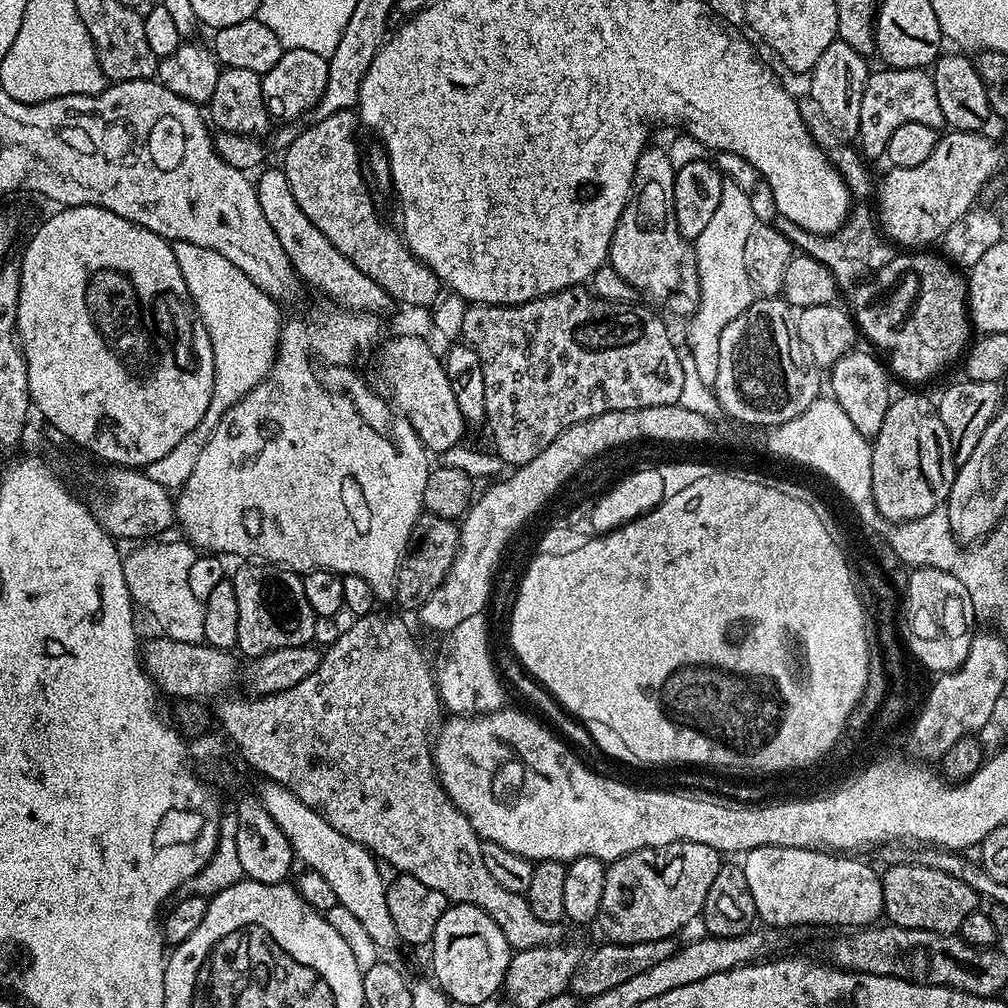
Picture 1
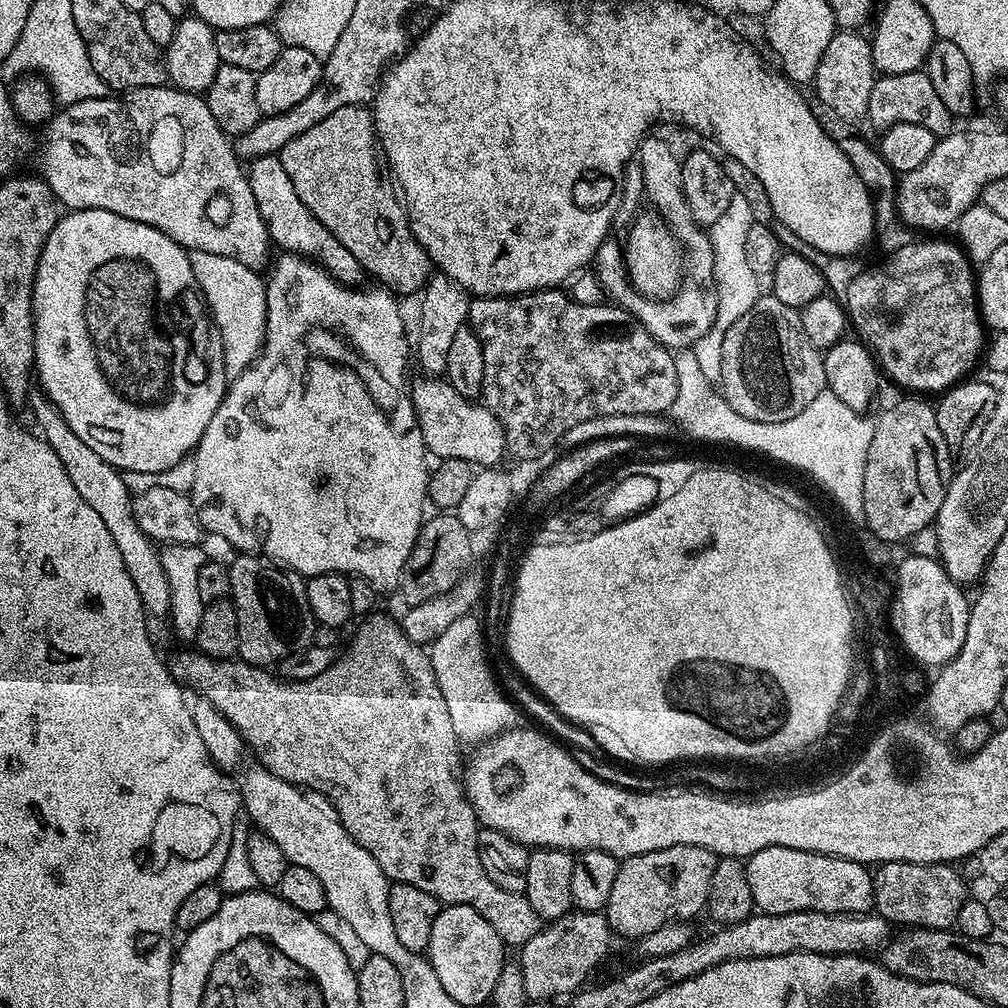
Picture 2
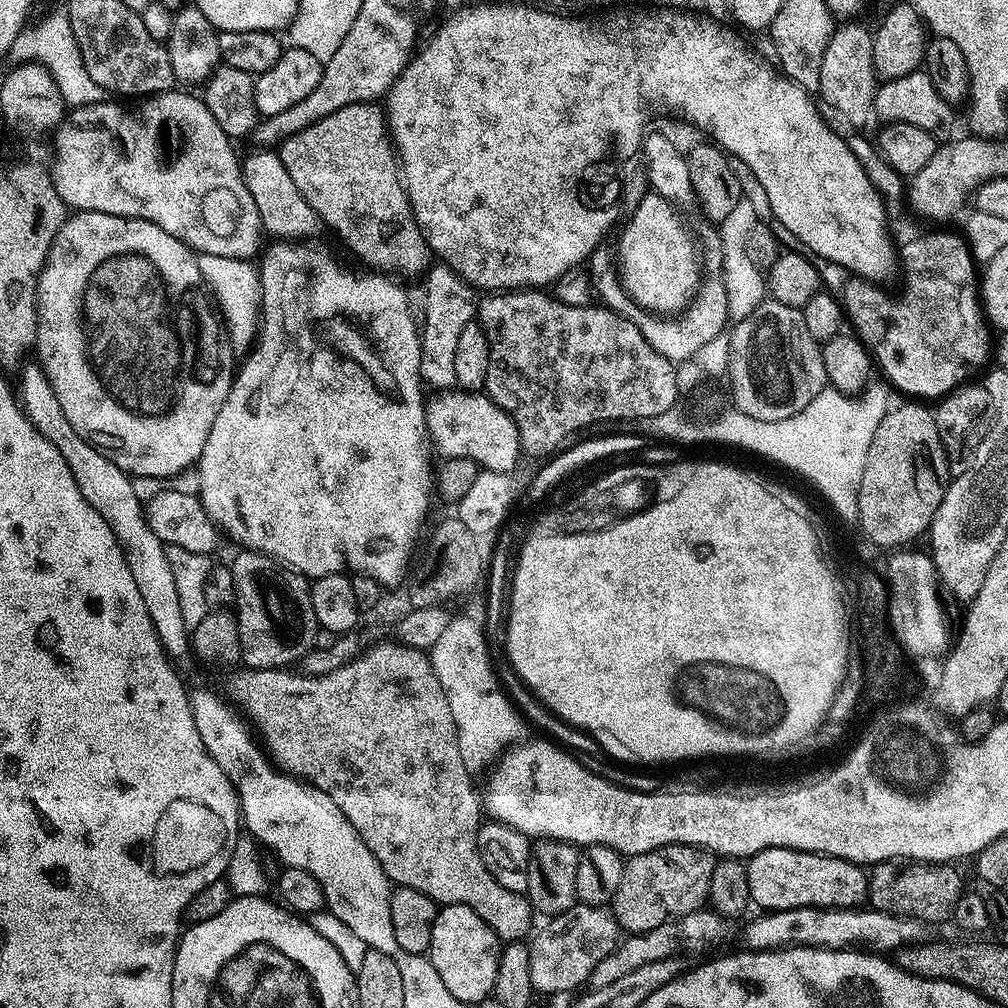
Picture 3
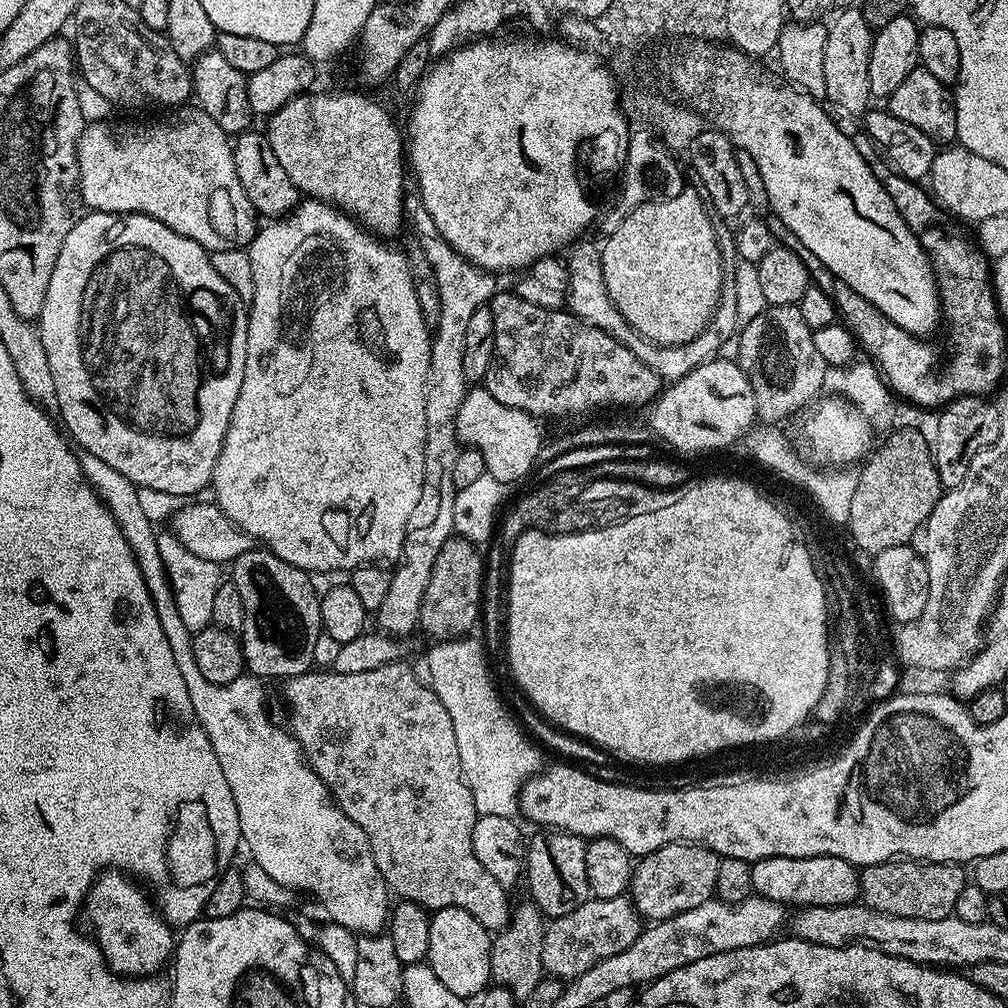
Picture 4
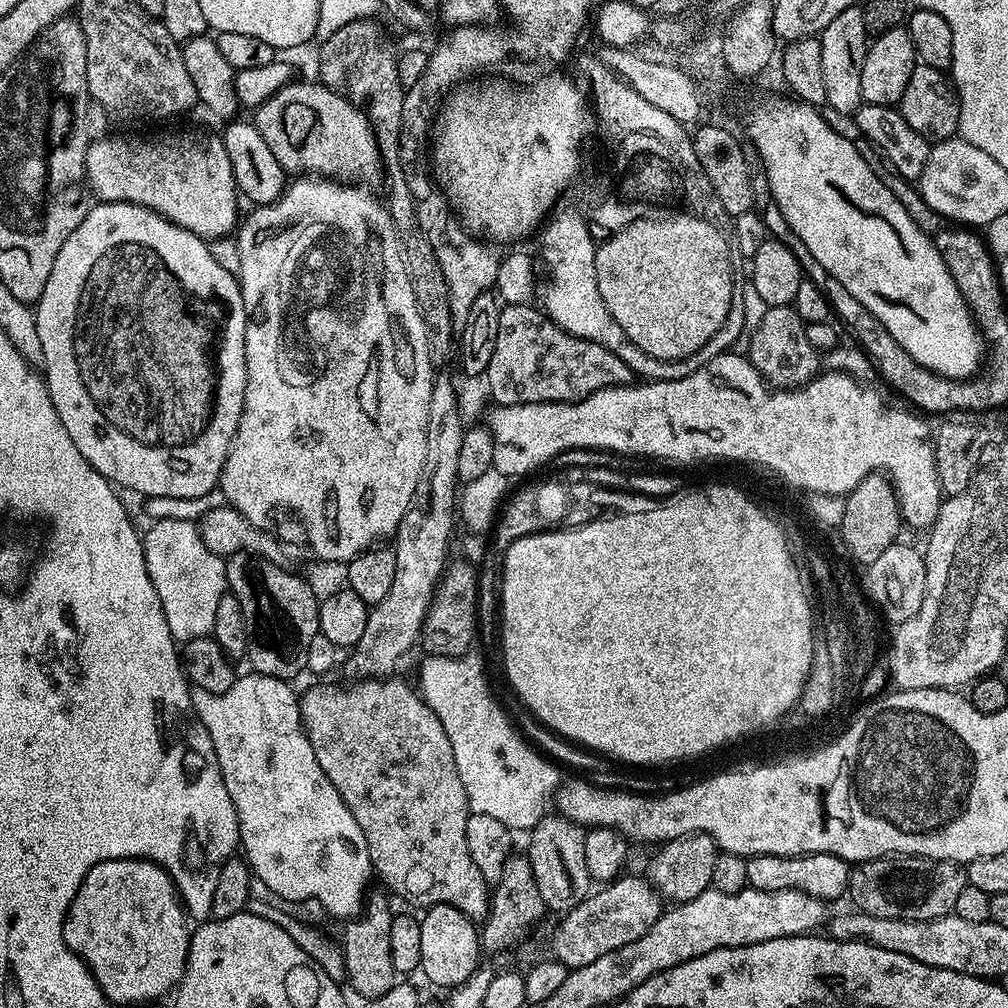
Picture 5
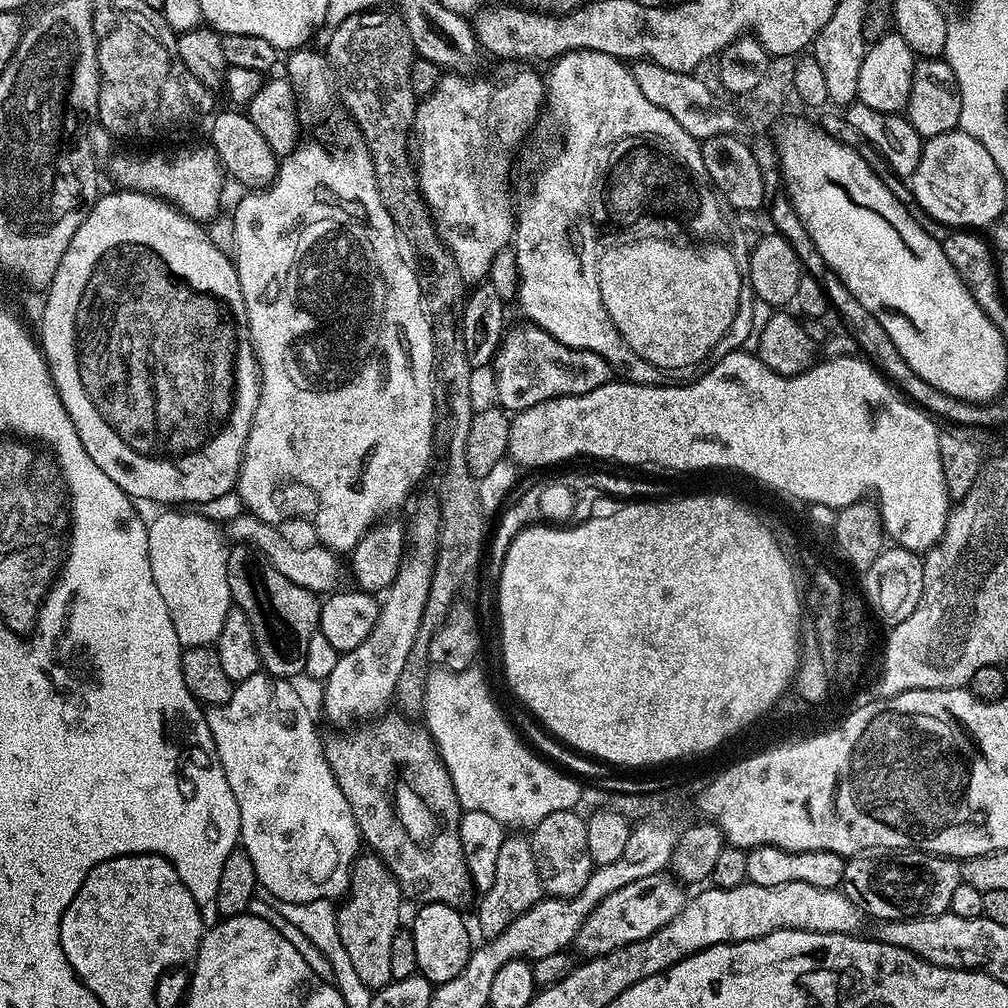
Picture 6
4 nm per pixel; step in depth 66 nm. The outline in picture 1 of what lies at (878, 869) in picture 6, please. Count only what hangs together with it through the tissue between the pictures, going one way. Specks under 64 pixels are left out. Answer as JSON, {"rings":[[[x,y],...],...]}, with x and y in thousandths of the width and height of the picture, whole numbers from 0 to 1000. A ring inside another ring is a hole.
{"rings":[[[912,855],[880,858],[873,874],[880,916],[896,921],[948,927],[951,926],[954,915],[958,915],[962,906],[970,901],[970,887],[962,879],[958,879],[958,875],[935,863],[915,859]]]}

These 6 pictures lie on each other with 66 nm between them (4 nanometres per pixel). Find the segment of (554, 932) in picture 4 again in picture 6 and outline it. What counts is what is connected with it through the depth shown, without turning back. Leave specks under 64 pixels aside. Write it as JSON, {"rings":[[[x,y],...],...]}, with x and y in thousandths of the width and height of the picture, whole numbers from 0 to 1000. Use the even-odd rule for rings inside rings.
{"rings":[[[650,865],[641,871],[633,871],[633,875],[625,875],[625,879],[617,879],[615,883],[601,887],[601,891],[597,891],[597,895],[593,895],[593,899],[589,899],[589,903],[585,903],[582,911],[575,916],[569,934],[570,943],[576,949],[586,950],[605,946],[605,942],[613,942],[625,935],[645,931],[645,927],[649,927],[649,923],[657,923],[665,911],[673,911],[685,892],[684,886],[679,884],[680,878],[670,869]]]}

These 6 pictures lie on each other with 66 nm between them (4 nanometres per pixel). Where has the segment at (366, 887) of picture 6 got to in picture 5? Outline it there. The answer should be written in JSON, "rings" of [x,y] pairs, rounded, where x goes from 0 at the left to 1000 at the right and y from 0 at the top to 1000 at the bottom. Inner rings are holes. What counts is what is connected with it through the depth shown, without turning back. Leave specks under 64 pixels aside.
{"rings":[[[380,884],[371,885],[364,890],[357,908],[342,916],[345,918],[341,921],[339,932],[344,979],[349,979],[361,992],[375,990],[395,975],[391,950],[387,950],[387,915],[391,905],[385,902],[386,890]]]}

